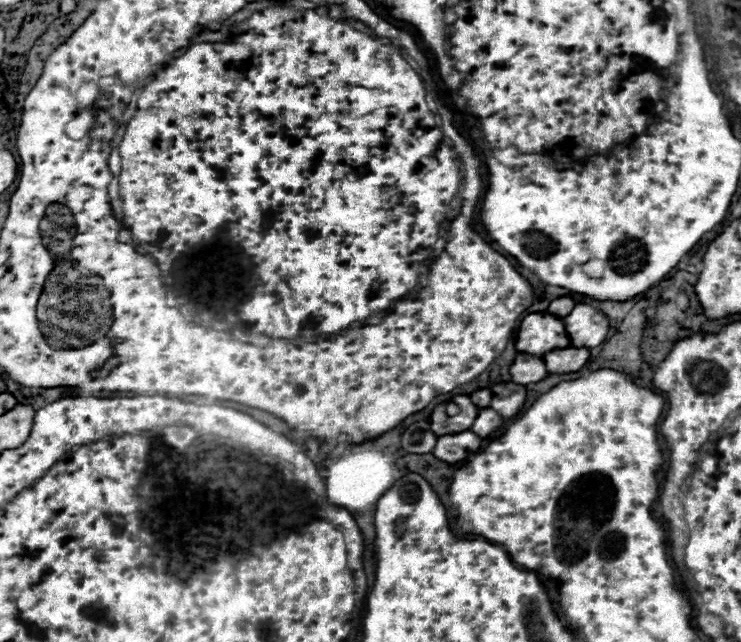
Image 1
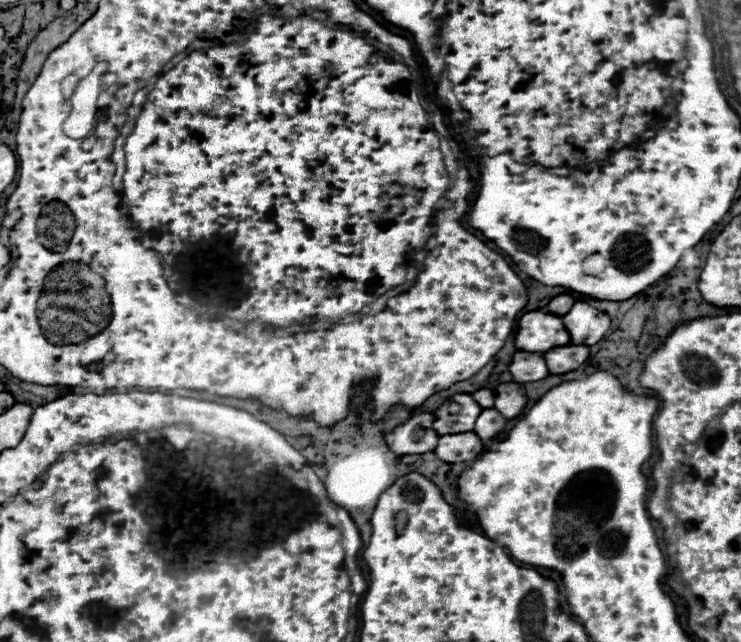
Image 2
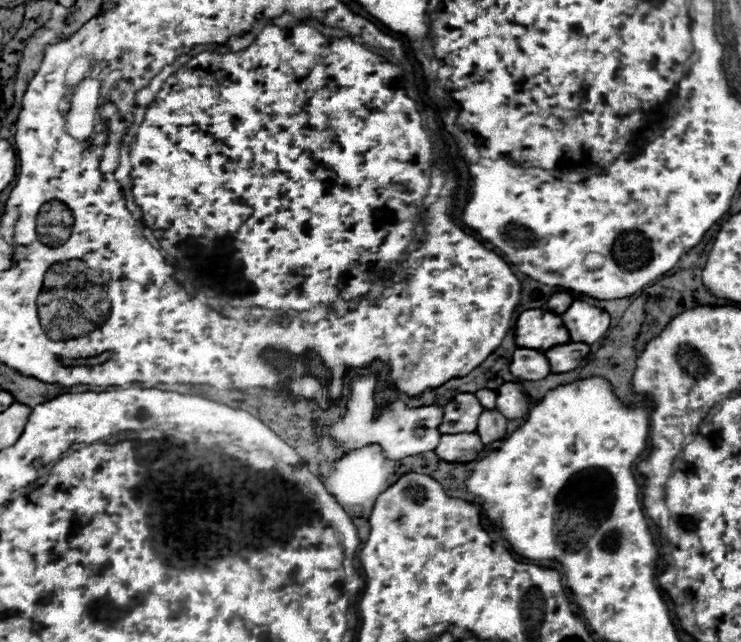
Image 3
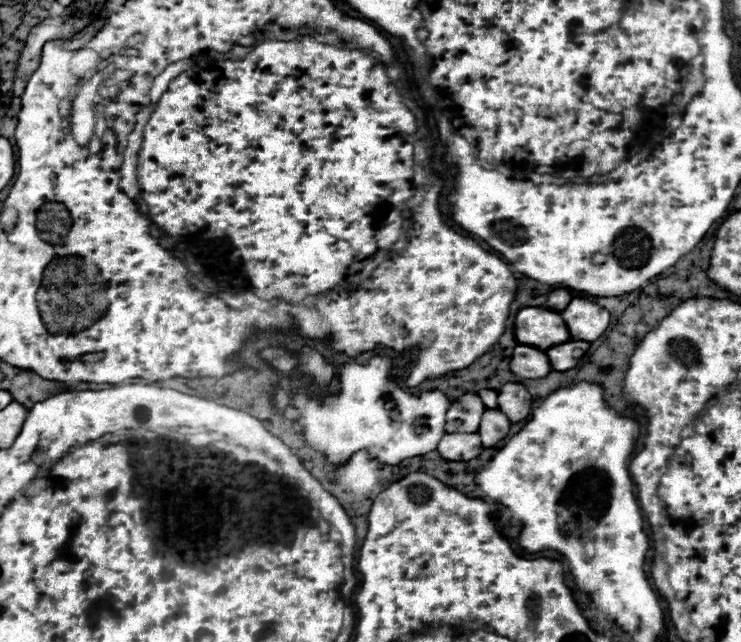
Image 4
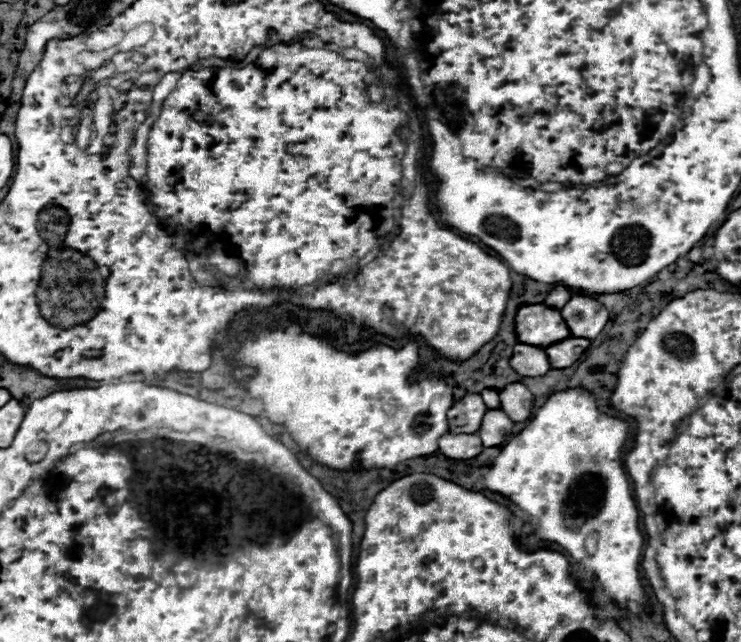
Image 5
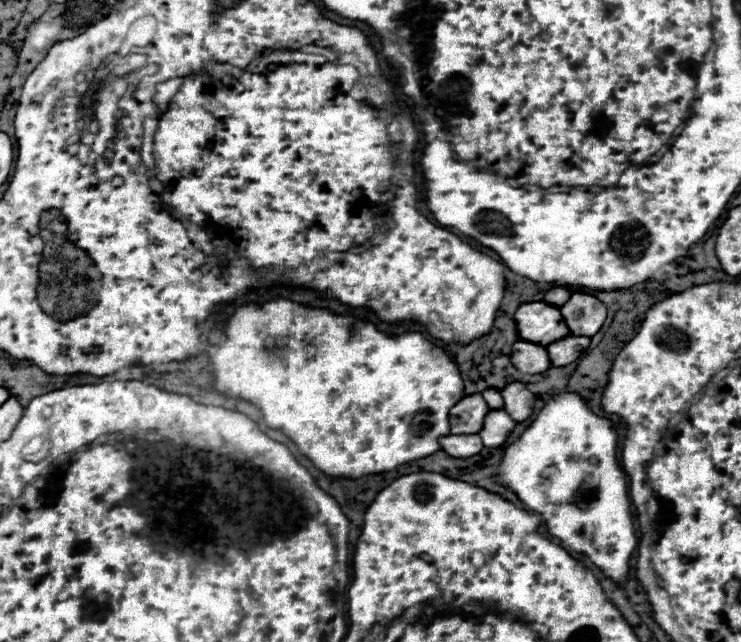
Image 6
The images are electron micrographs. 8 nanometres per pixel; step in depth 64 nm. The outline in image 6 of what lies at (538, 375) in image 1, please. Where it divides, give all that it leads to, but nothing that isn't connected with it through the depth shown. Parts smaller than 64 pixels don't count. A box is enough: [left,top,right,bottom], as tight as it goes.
[510,340,552,374]

